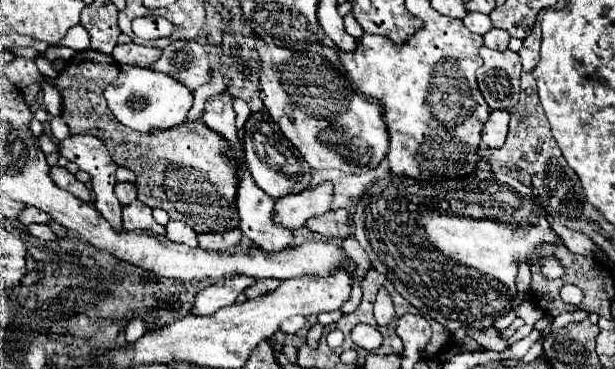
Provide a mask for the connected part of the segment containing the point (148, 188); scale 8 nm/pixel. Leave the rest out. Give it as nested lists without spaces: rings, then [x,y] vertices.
[[[90,49],[78,53],[56,79],[48,79],[48,83],[52,83],[62,95],[62,119],[70,127],[70,133],[88,133],[102,139],[108,145],[112,161],[136,173],[138,199],[148,207],[160,207],[168,211],[170,219],[180,219],[184,223],[190,223],[192,227],[206,227],[206,231],[224,231],[236,227],[240,223],[240,217],[236,217],[236,173],[232,173],[232,165],[228,165],[228,161],[220,157],[220,145],[224,145],[224,141],[220,141],[220,137],[208,131],[208,127],[200,121],[186,121],[172,129],[160,129],[152,133],[140,133],[120,125],[120,121],[112,117],[112,111],[104,101],[104,89],[116,77],[118,65],[112,61],[112,57]]]

